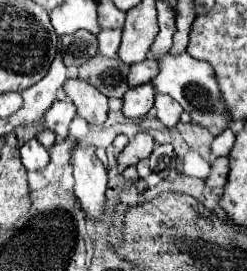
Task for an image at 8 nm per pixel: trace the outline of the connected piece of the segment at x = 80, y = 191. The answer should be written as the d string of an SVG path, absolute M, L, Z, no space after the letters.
M79 142L71 148L71 166L75 178L75 196L91 218L103 216L107 170L95 154L95 146L83 146Z

